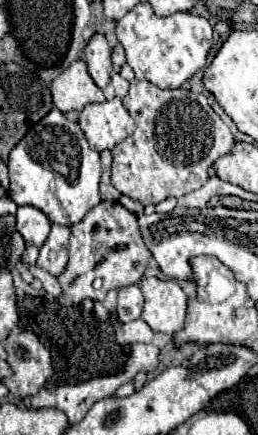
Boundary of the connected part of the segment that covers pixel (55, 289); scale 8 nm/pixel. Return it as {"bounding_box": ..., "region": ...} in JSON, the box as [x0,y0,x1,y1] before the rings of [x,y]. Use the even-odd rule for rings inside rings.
{"bounding_box":[29,266,63,298],"region":[[[29,266],[29,270],[31,270],[31,274],[33,274],[35,278],[41,280],[43,288],[45,288],[51,296],[55,296],[55,298],[61,298],[61,296],[63,296],[63,288],[61,288],[61,284],[59,284],[57,278],[49,276],[47,272],[41,272],[41,268],[37,268],[37,266]]]}

